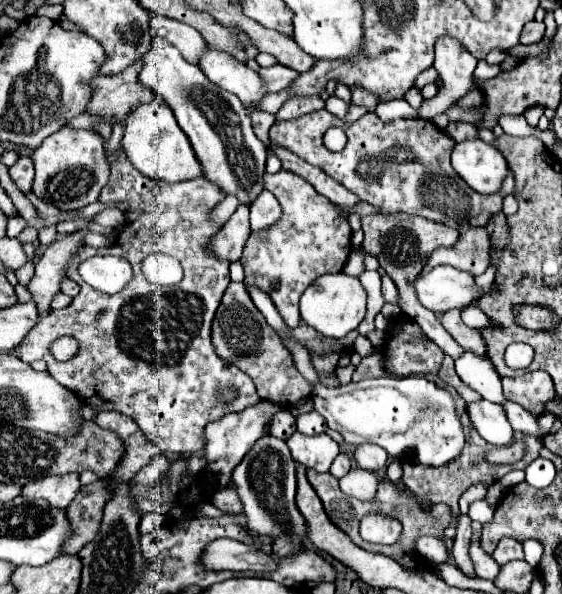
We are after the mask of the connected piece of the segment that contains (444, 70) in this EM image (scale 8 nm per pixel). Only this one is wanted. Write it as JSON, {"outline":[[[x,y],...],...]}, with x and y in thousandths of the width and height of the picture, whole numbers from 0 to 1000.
{"outline":[[[801,64],[779,67],[772,114],[786,131],[786,148],[779,162],[751,175],[747,199],[769,202],[772,195],[786,192],[801,175],[815,172],[833,155],[840,155],[847,148],[840,128],[847,108],[851,101],[836,94],[836,88],[829,88],[829,81],[822,81],[822,74],[815,74],[811,67]]]}

